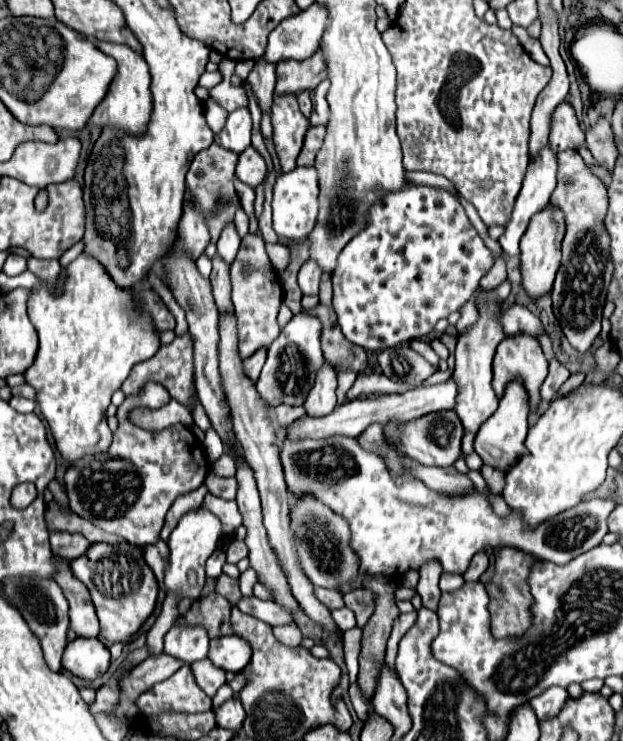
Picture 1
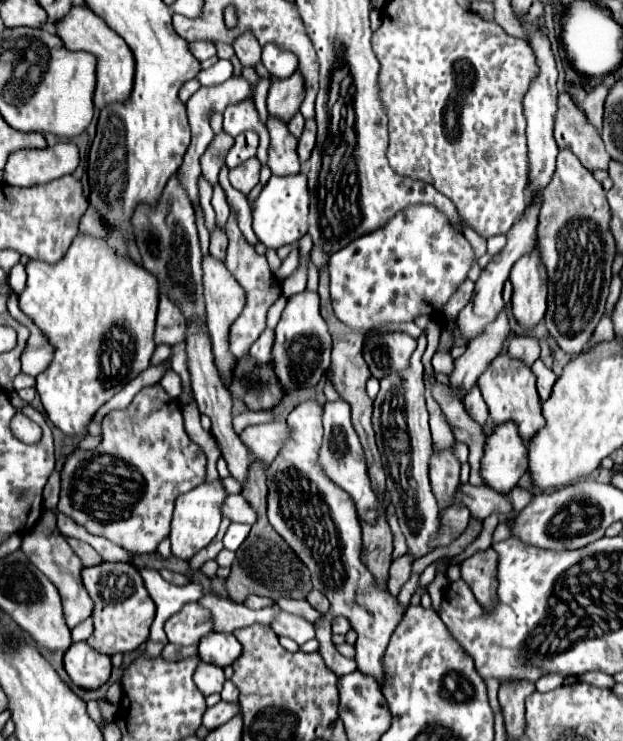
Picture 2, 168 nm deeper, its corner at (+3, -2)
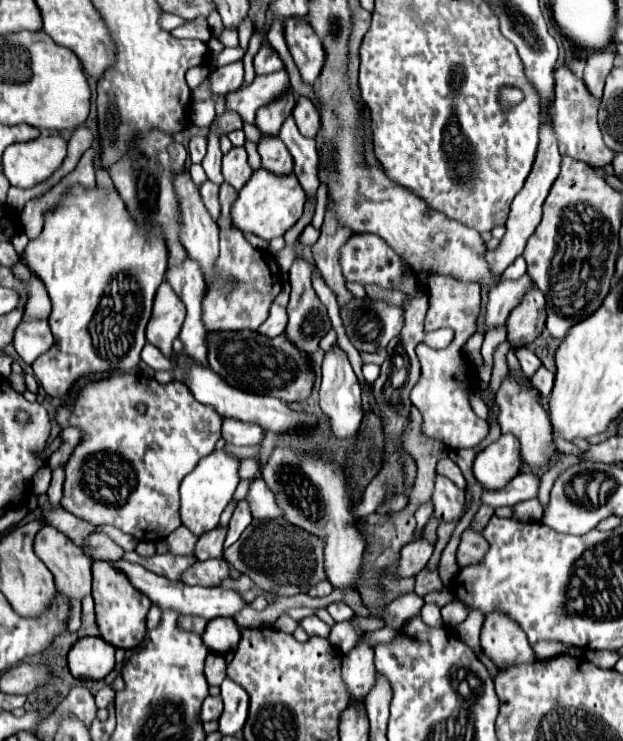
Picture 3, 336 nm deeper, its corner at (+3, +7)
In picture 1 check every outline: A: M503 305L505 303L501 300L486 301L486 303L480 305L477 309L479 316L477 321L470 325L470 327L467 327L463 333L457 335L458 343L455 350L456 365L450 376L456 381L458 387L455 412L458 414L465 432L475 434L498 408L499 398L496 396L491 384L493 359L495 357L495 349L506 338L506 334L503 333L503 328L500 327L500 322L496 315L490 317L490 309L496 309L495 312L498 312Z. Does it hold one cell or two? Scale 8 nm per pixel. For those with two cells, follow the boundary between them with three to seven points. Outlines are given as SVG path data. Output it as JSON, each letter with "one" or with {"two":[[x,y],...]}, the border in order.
{"A":"one"}

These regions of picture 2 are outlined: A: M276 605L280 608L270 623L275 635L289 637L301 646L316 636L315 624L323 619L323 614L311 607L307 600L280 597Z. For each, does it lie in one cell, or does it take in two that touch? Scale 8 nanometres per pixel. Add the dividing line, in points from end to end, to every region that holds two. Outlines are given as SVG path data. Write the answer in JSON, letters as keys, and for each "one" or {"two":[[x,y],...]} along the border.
{"A":{"two":[[279,608],[302,616],[314,626]]}}

